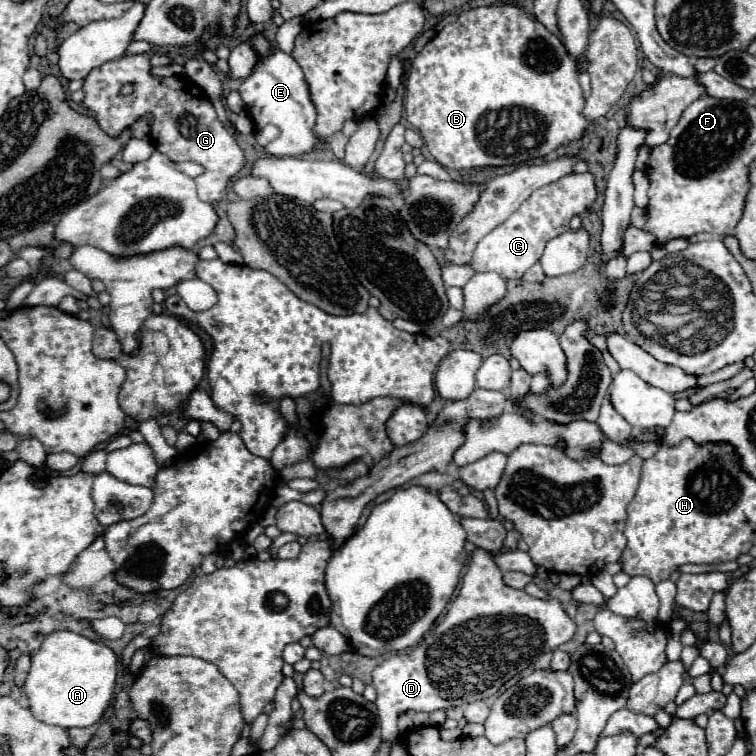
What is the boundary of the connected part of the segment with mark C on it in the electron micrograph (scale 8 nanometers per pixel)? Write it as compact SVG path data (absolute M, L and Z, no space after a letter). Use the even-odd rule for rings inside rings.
M590 172L584 174L566 174L564 178L560 178L558 182L552 182L548 186L542 186L538 190L532 192L532 196L528 200L522 202L522 206L500 226L496 226L490 234L486 234L472 256L470 266L476 272L498 272L502 274L502 278L520 278L532 264L536 264L542 256L544 244L570 230L570 220L572 216L582 216L584 212L588 212L596 200L598 192L596 192L596 182L594 176Z

